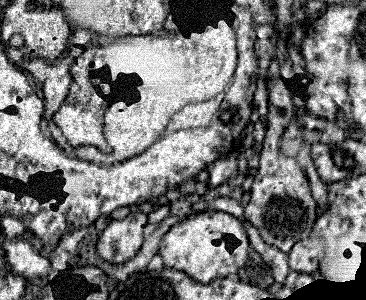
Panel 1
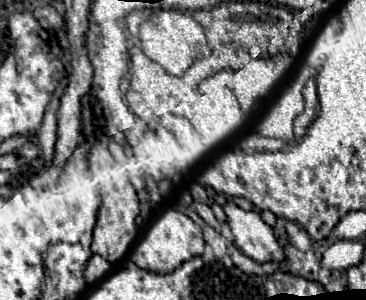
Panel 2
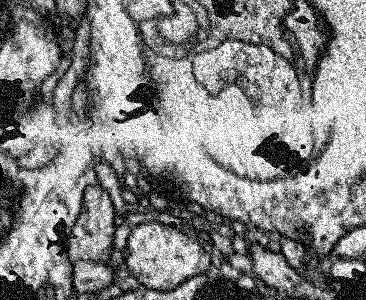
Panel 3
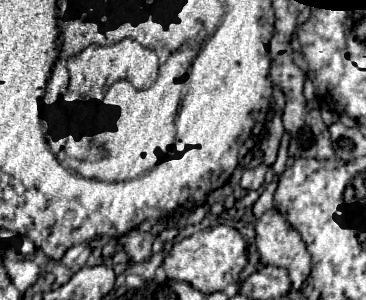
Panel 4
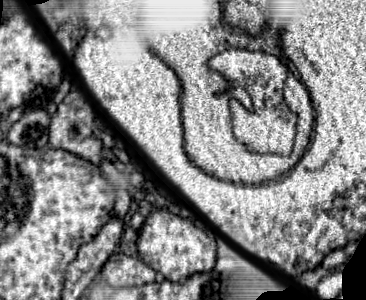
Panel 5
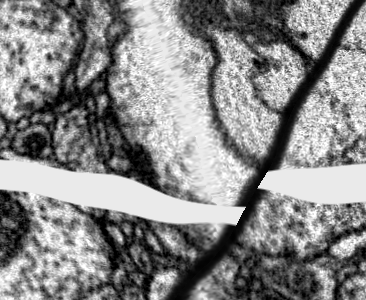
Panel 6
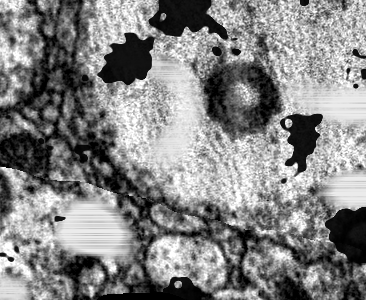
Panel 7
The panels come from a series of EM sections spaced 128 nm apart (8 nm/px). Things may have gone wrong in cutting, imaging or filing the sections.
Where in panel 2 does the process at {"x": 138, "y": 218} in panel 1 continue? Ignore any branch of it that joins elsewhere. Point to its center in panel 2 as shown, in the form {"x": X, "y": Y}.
{"x": 254, "y": 238}

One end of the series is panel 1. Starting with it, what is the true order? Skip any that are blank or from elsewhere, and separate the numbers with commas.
1, 2, 3, 4, 5, 6, 7

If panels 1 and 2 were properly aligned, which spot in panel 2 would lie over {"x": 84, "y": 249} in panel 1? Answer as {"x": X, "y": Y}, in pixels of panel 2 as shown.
{"x": 280, "y": 239}

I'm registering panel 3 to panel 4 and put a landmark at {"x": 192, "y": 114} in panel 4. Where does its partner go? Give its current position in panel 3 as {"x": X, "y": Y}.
{"x": 163, "y": 119}

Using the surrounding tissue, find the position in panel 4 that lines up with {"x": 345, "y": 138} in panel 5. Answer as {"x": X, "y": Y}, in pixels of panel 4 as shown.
{"x": 12, "y": 130}

